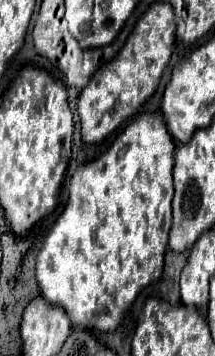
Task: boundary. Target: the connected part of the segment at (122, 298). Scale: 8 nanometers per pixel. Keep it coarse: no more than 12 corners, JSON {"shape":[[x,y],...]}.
{"shape":[[143,112],[71,176],[41,296],[113,332],[161,278],[173,148]]}

